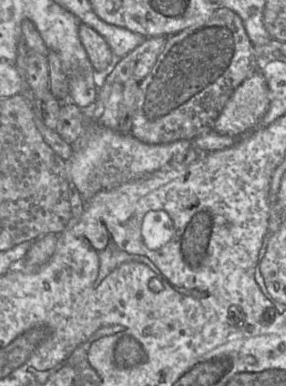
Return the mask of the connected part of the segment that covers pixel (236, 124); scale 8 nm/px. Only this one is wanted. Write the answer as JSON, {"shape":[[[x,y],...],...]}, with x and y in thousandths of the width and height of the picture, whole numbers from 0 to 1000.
{"shape":[[[899,184],[818,236],[755,308],[745,337],[773,350],[846,350],[899,324],[941,272],[930,205]]]}

